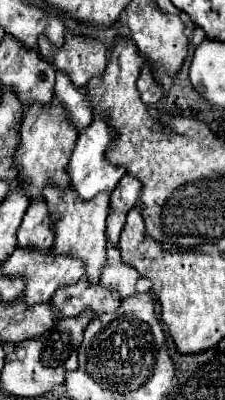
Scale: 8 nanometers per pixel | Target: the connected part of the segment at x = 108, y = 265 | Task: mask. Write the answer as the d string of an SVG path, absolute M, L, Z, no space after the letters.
M108 243L108 249L106 249L106 263L102 267L102 279L100 283L104 287L110 287L114 291L120 293L120 297L130 297L136 293L136 279L140 277L138 271L134 267L130 267L130 263L122 261L120 257L120 251L116 245Z

